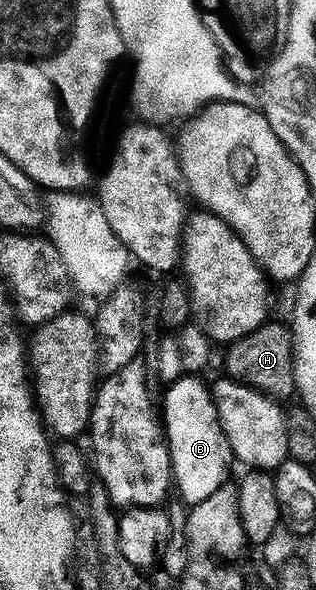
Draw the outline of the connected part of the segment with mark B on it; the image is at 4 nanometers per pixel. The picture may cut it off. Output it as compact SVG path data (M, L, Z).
M184 376L165 390L165 414L163 410L164 431L167 433L172 462L175 490L189 501L190 507L198 506L207 496L219 492L229 481L229 465L234 465L235 459L232 449L229 447L226 429L221 425L219 412L213 401L213 391L208 385L201 383L197 376Z

